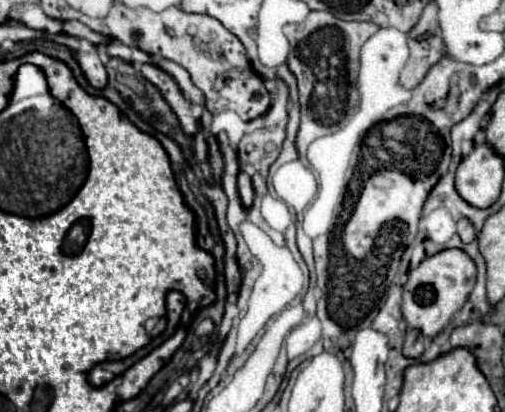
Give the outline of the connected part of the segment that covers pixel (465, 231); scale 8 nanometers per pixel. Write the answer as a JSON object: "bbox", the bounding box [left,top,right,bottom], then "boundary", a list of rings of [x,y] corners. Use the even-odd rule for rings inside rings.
{"bbox":[458,218,476,244],"boundary":[[[462,218],[462,220],[458,222],[458,236],[460,236],[460,240],[462,240],[464,244],[470,244],[470,242],[476,238],[476,232],[474,232],[472,224],[470,224],[466,218]]]}

